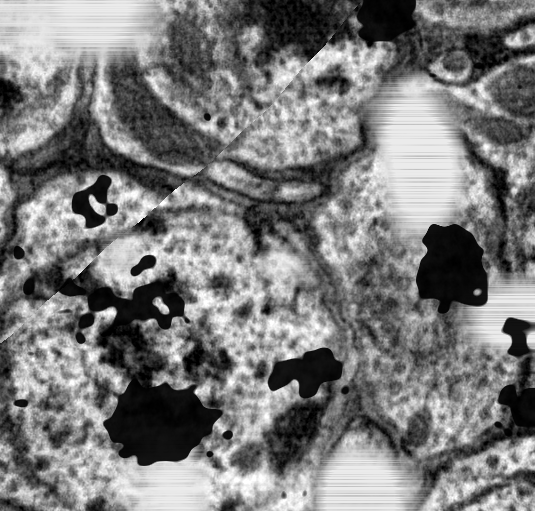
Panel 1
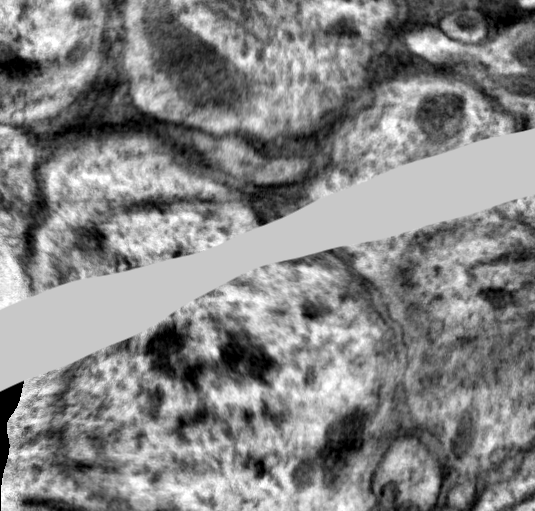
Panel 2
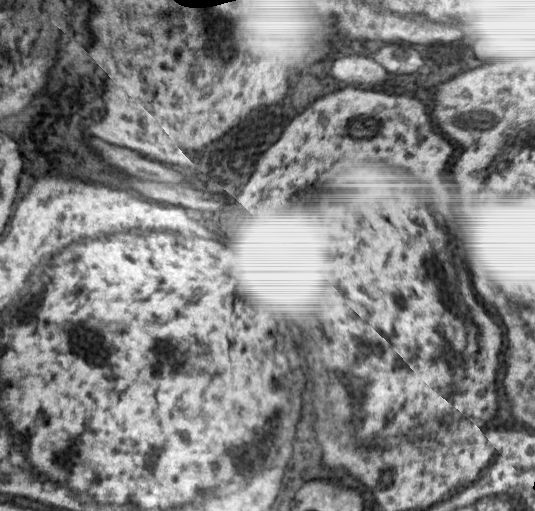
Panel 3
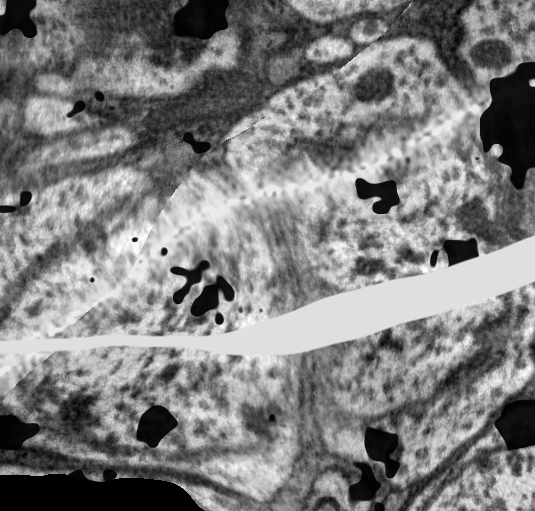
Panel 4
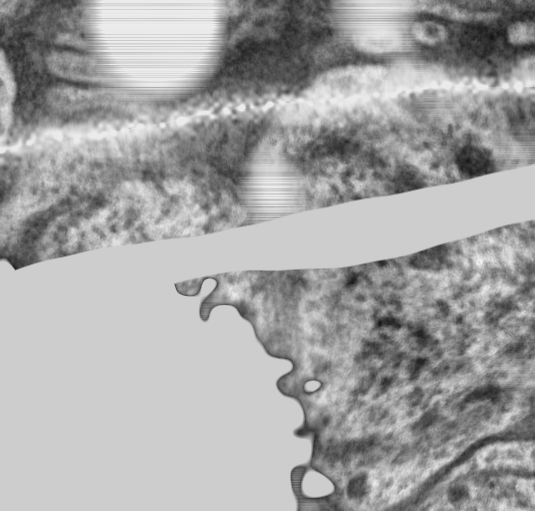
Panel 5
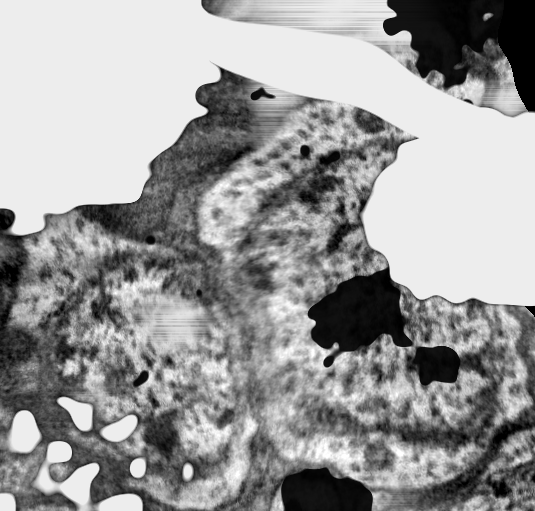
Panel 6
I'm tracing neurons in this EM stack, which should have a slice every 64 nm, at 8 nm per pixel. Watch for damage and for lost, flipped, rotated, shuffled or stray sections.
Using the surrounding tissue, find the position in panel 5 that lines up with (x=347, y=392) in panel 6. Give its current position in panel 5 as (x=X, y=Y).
(x=339, y=431)

